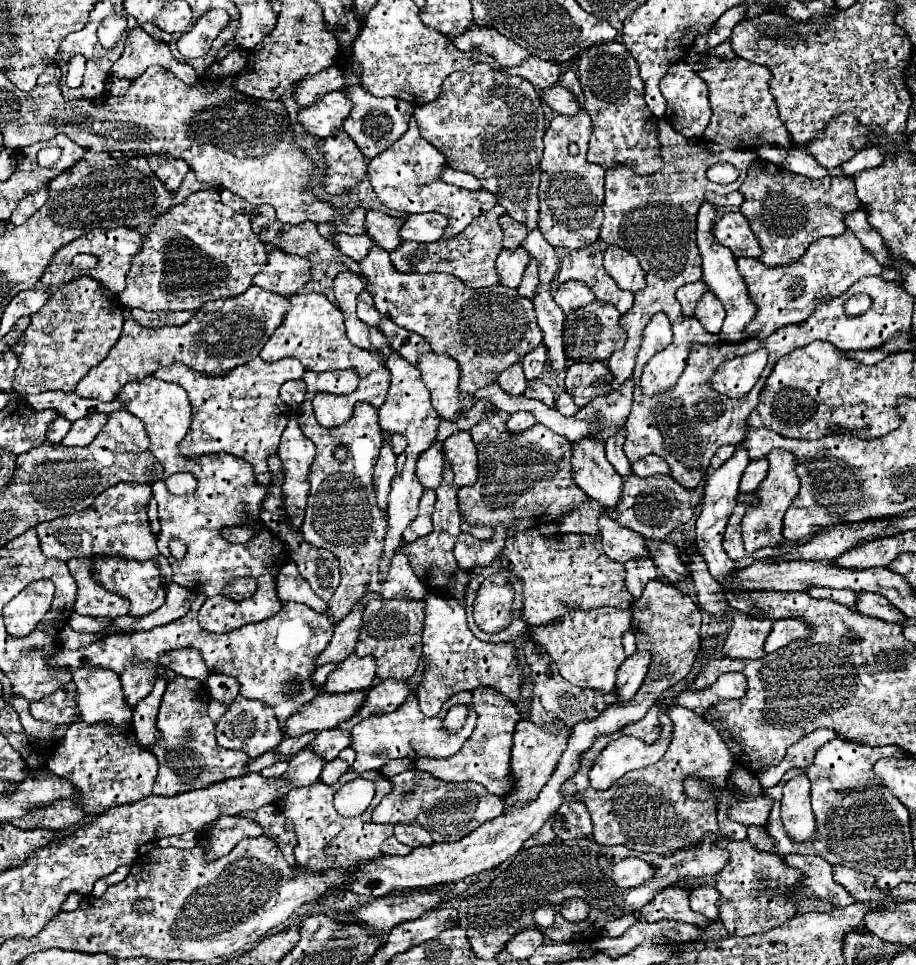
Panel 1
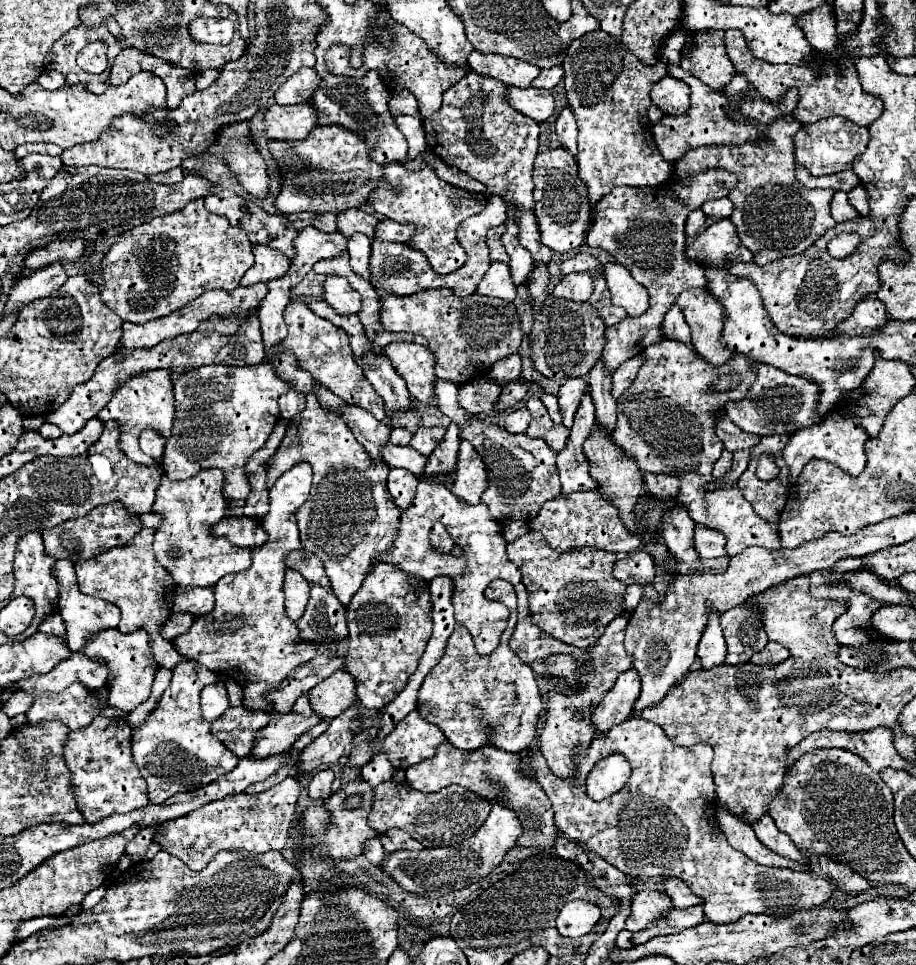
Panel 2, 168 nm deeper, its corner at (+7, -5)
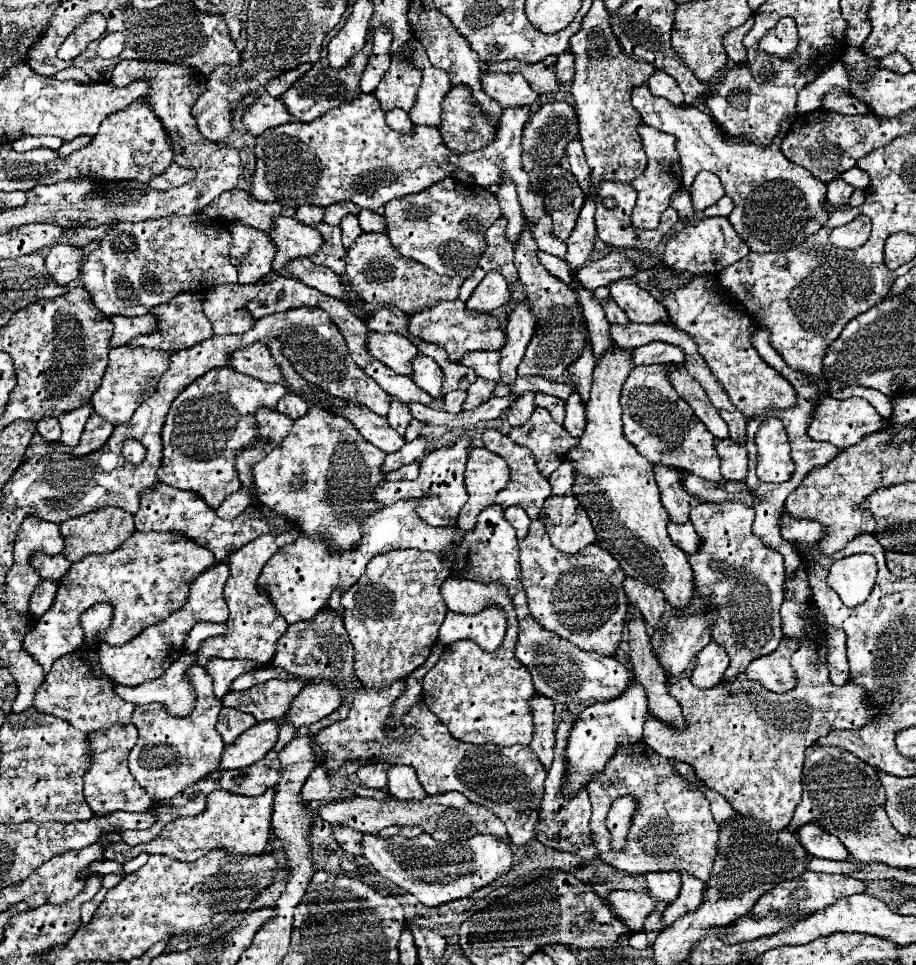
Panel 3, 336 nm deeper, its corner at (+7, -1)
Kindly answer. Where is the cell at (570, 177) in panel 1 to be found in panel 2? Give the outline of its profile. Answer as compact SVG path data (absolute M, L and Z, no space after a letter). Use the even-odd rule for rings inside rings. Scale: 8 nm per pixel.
M558 142L544 152L538 152L534 162L534 200L536 200L536 218L540 226L542 244L552 252L570 252L580 248L586 242L588 224L590 224L590 198L588 186L580 180L576 170L574 156Z

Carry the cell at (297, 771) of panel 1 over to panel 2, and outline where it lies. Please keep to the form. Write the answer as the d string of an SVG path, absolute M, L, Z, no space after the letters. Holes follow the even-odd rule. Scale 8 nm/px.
M288 776L280 784L272 786L262 794L232 794L228 798L210 802L200 810L174 818L166 822L166 834L156 838L162 850L182 858L190 870L200 872L208 866L208 862L222 850L250 850L250 852L268 852L282 850L288 842L288 832L292 828L292 820L296 818L296 802L300 798L302 784L296 776Z

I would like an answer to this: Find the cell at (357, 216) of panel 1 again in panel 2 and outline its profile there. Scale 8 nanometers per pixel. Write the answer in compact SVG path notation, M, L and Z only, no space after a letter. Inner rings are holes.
M320 214L314 218L312 226L322 232L328 232L328 234L338 232L338 216L336 214Z

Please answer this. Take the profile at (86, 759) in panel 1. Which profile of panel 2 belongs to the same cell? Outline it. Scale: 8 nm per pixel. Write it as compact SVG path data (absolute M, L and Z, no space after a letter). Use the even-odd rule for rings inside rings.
M96 716L84 730L68 734L64 744L64 762L72 774L72 792L86 822L96 824L112 814L126 814L148 804L146 782L140 778L138 766L132 760L130 742L132 728L124 718Z

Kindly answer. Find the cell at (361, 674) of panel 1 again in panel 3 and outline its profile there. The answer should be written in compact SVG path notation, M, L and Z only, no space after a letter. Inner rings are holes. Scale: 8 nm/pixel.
M312 682L306 684L300 694L292 700L286 720L294 726L310 726L330 712L334 712L342 704L342 692L336 690L336 686L328 686L324 682Z

